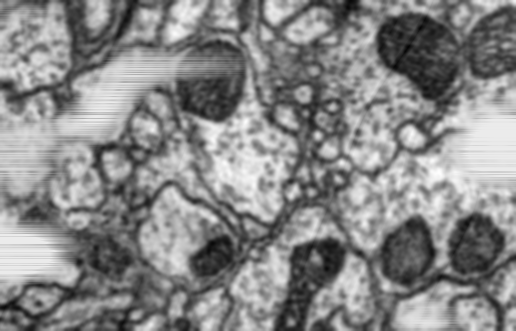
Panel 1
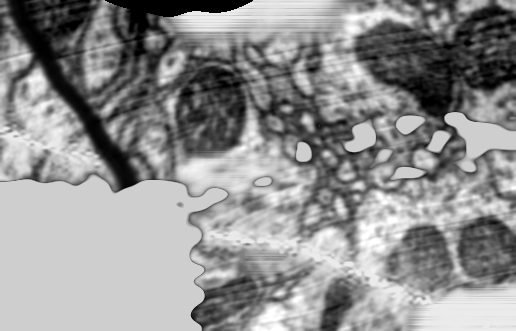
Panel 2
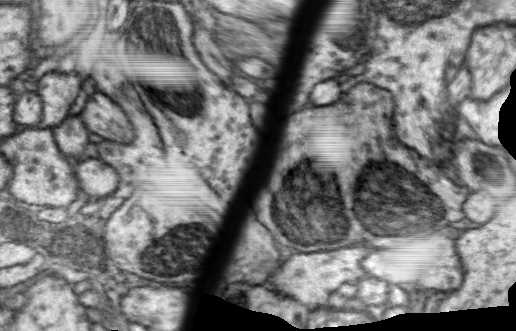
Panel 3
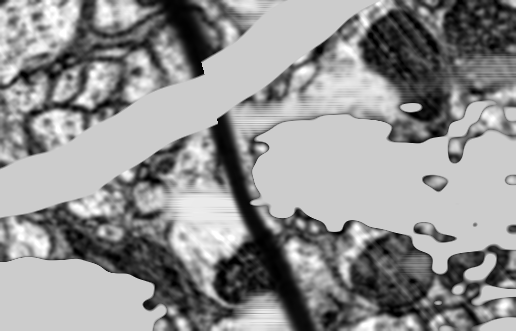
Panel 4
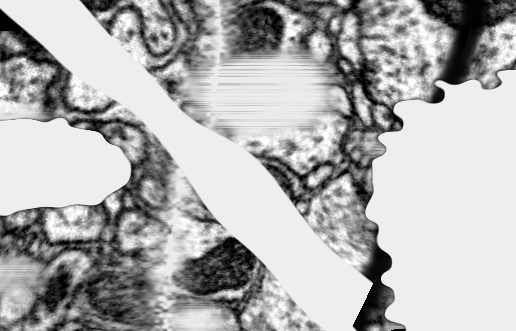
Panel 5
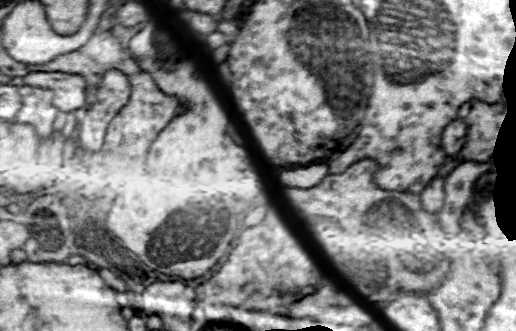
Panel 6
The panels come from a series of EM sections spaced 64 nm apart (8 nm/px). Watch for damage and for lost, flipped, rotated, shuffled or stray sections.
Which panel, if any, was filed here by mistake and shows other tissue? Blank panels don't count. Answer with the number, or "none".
none

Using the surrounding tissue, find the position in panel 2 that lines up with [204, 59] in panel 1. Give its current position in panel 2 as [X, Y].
[201, 92]

